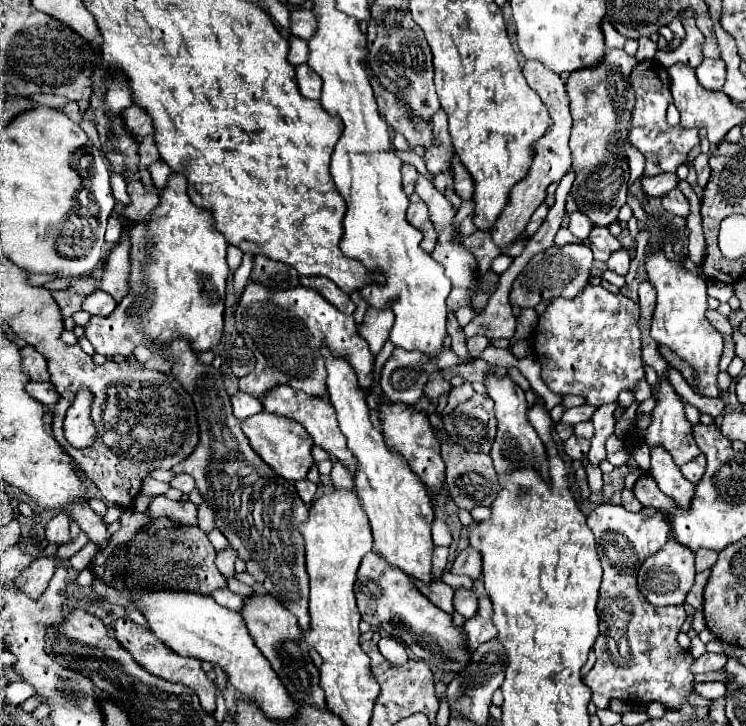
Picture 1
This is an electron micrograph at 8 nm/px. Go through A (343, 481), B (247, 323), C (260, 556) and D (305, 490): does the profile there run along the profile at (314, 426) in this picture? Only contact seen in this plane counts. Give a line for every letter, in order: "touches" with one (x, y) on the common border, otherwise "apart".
A: touches (345, 465)
B: touches (293, 388)
C: apart
D: apart

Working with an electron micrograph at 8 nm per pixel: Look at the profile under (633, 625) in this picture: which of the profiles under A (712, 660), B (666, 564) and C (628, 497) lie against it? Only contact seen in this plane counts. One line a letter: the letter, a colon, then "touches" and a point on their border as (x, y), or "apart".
A: touches (690, 670)
B: touches (641, 591)
C: touches (630, 510)

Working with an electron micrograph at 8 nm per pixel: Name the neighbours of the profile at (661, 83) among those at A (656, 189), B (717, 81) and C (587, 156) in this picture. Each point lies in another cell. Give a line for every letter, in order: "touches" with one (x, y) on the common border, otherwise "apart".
A: touches (658, 174)
B: apart
C: touches (635, 100)

